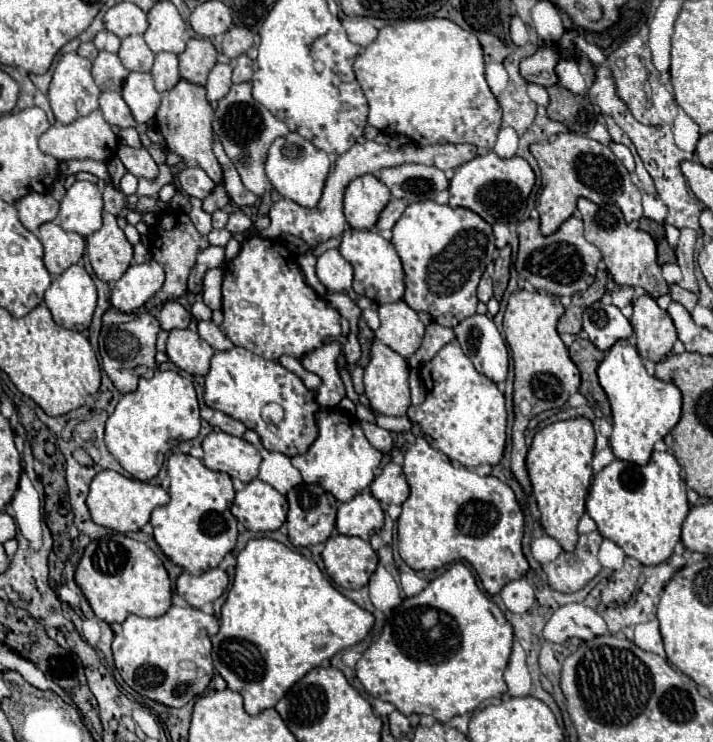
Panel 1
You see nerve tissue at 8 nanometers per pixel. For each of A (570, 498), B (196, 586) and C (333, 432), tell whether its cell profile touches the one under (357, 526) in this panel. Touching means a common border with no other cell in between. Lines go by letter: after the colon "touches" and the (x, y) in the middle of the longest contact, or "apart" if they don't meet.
A: apart
B: apart
C: touches (354, 496)

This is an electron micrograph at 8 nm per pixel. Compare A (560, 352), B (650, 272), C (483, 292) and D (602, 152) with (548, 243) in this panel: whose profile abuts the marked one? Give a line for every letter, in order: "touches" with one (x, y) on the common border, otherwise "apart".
A: touches (547, 292)
B: touches (587, 239)
C: apart
D: touches (557, 229)

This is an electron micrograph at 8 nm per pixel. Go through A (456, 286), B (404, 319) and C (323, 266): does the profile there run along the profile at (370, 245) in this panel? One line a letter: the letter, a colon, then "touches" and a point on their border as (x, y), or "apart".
A: touches (402, 267)
B: touches (389, 302)
C: touches (348, 263)

